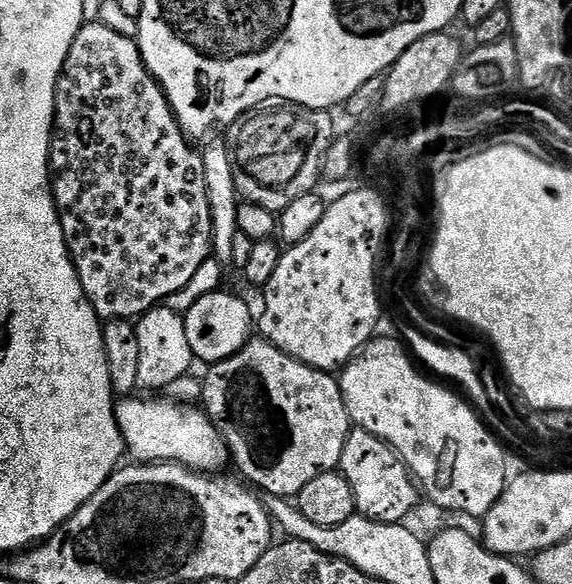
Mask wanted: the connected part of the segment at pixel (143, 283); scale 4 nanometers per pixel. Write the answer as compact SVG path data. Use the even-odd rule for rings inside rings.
M98 19L92 20L93 23L84 23L84 25L77 31L77 39L73 39L73 43L69 47L69 55L63 64L61 75L57 79L57 87L55 88L55 125L51 128L51 194L55 196L55 206L59 212L59 222L61 223L61 231L65 235L65 243L69 255L75 264L75 270L79 276L81 287L85 291L85 295L89 299L89 303L93 307L93 311L104 322L109 321L131 321L148 313L149 310L156 308L160 303L166 302L169 295L173 295L177 291L181 291L181 287L185 287L185 283L189 283L189 279L193 279L194 273L201 267L201 263L205 263L212 256L213 250L211 248L211 231L213 223L211 219L211 212L209 211L209 187L206 186L205 181L205 167L203 166L203 155L198 148L194 149L192 142L189 140L186 133L184 133L179 121L175 118L175 112L171 110L169 99L163 93L163 89L155 81L154 75L148 71L143 62L143 56L139 50L139 42L135 37L126 37L124 34L119 34L112 27L103 25Z

